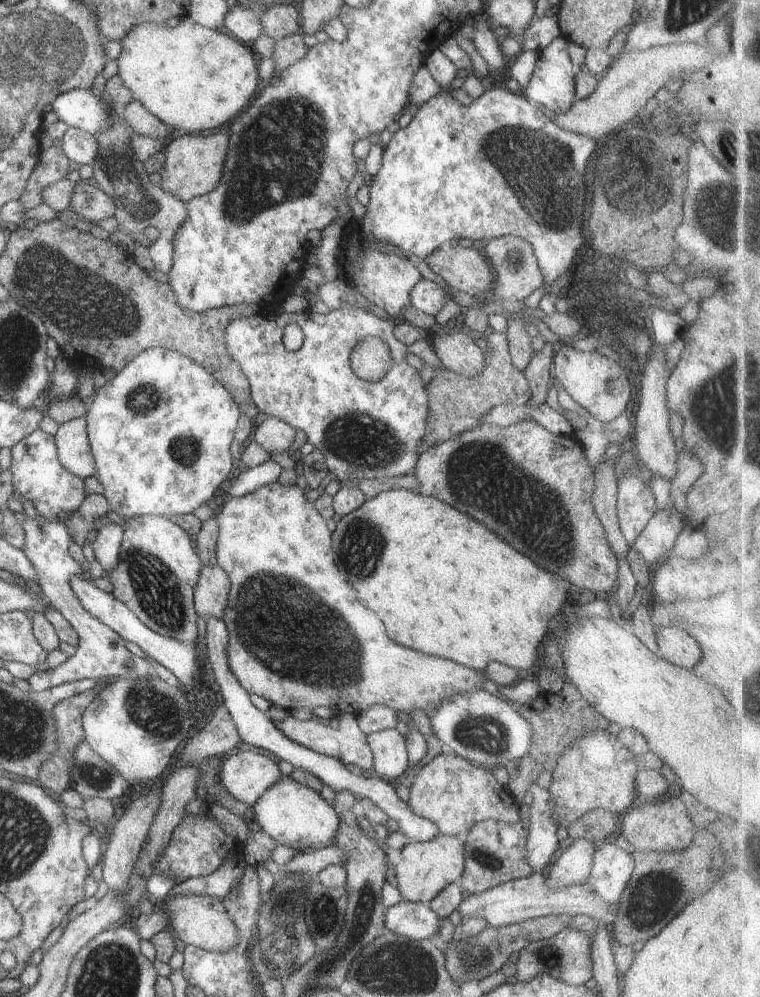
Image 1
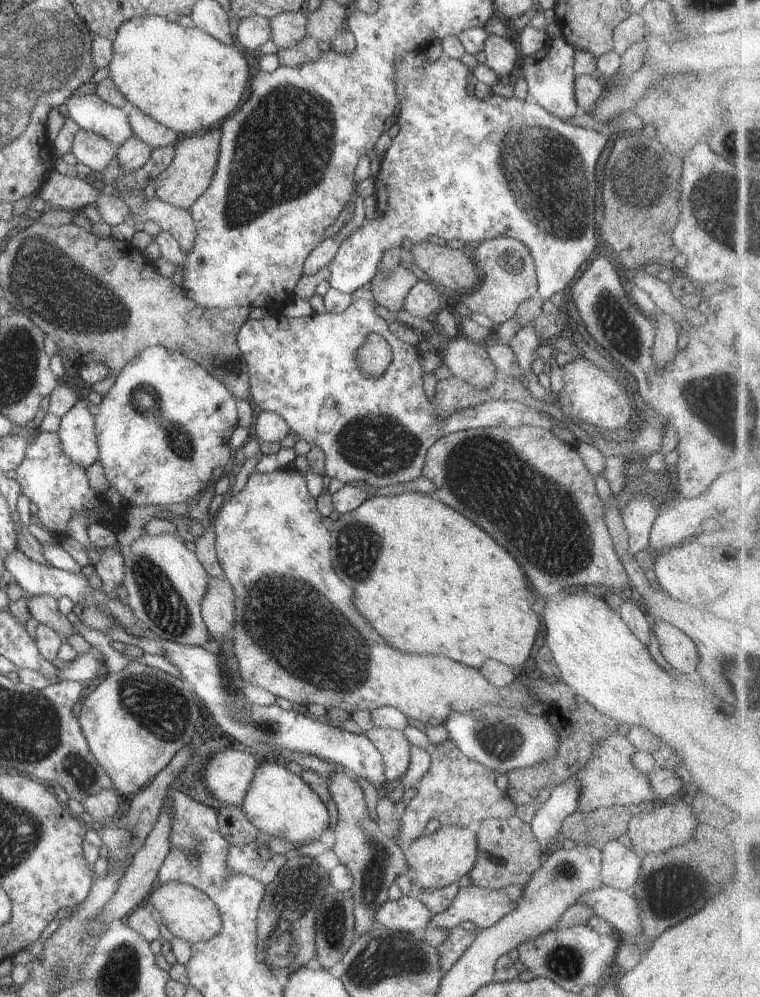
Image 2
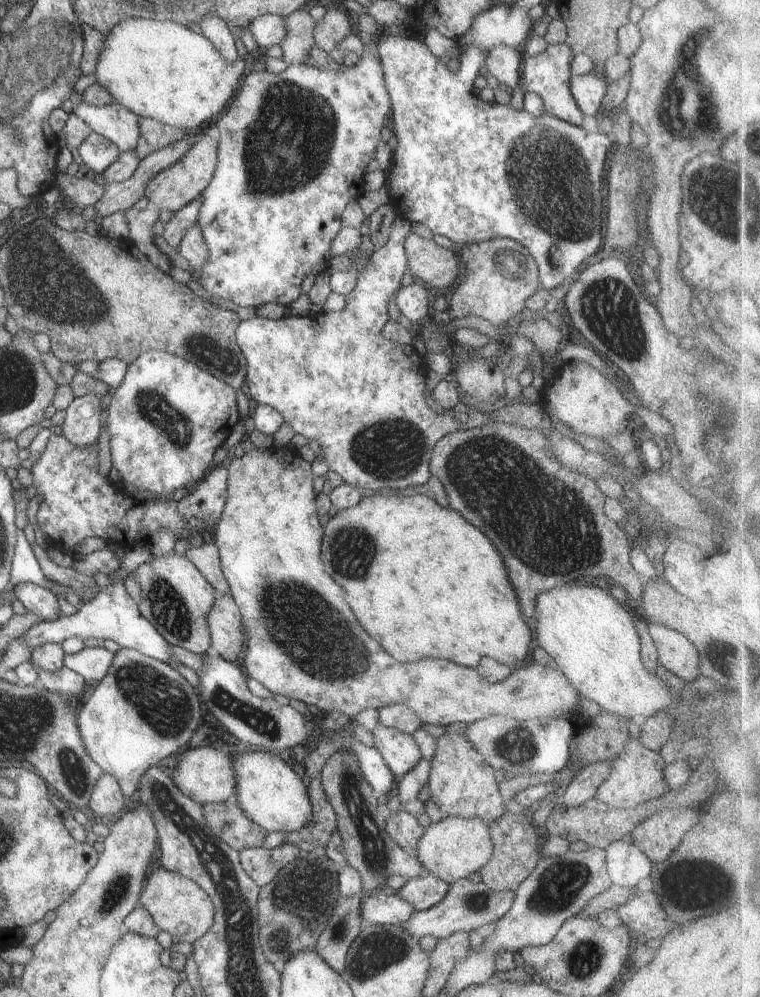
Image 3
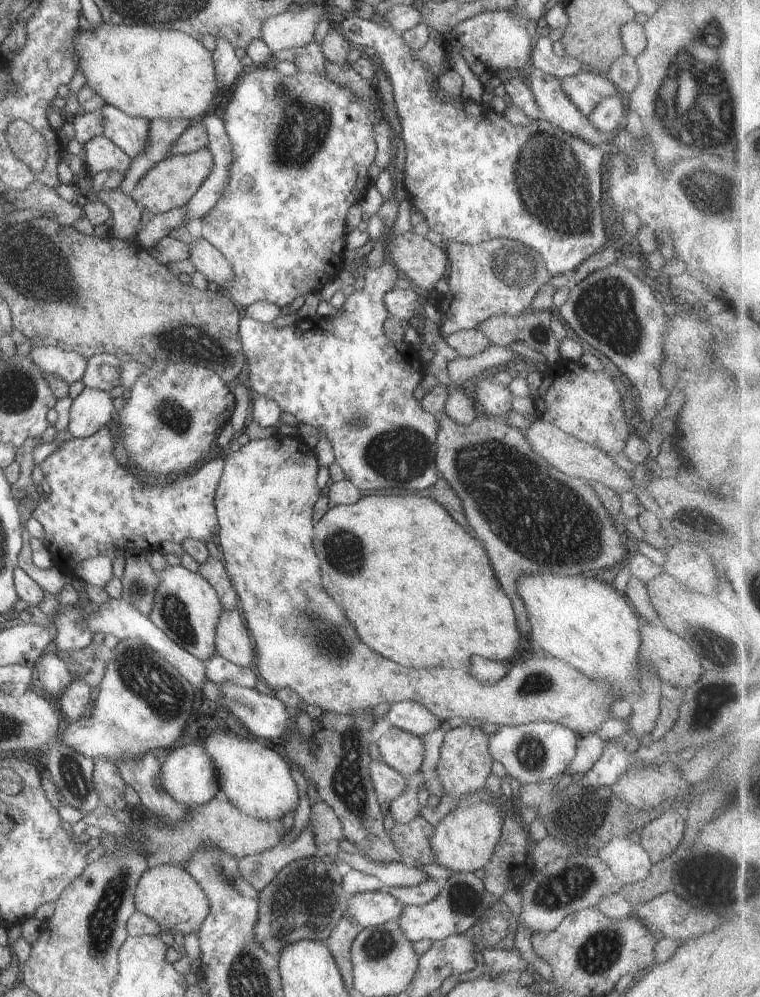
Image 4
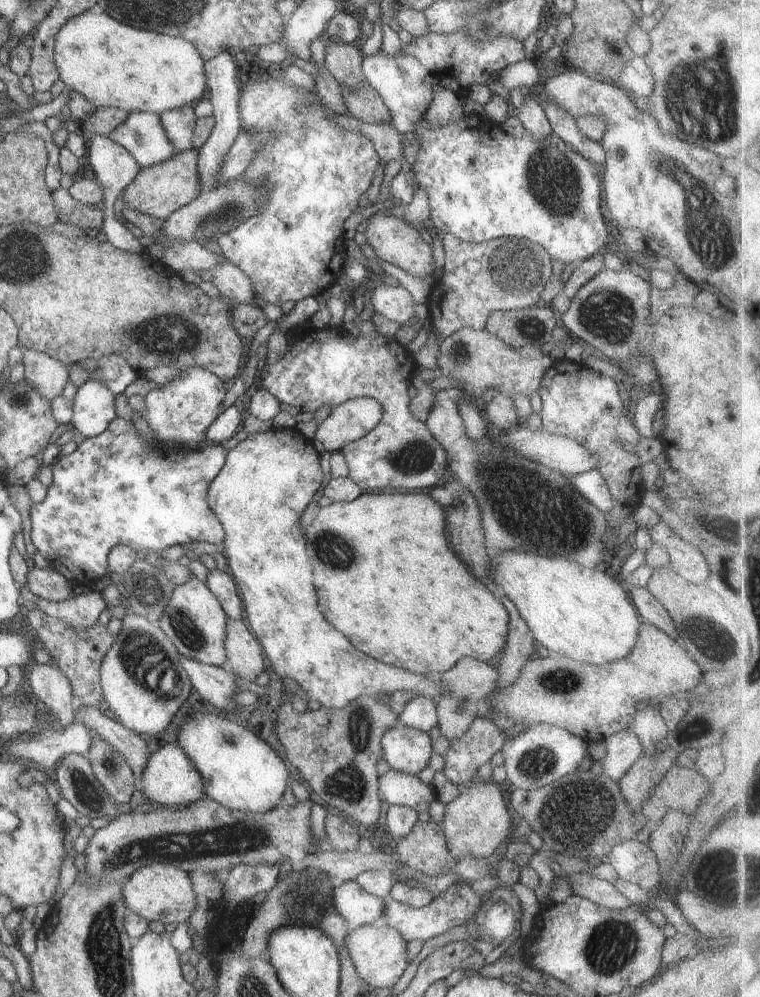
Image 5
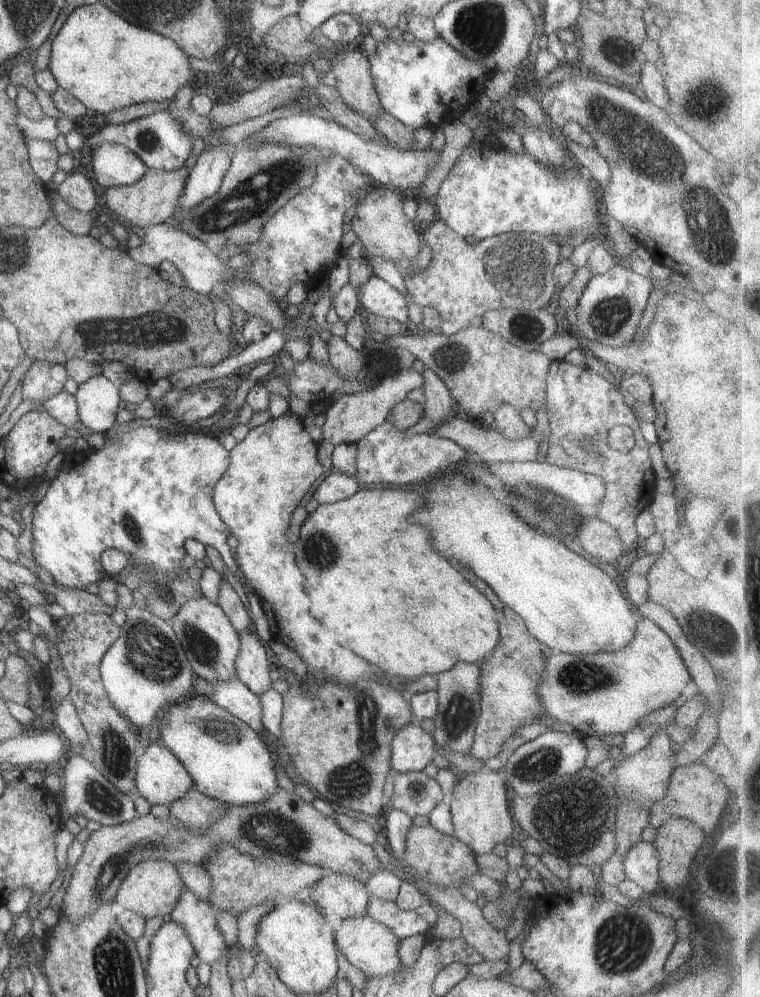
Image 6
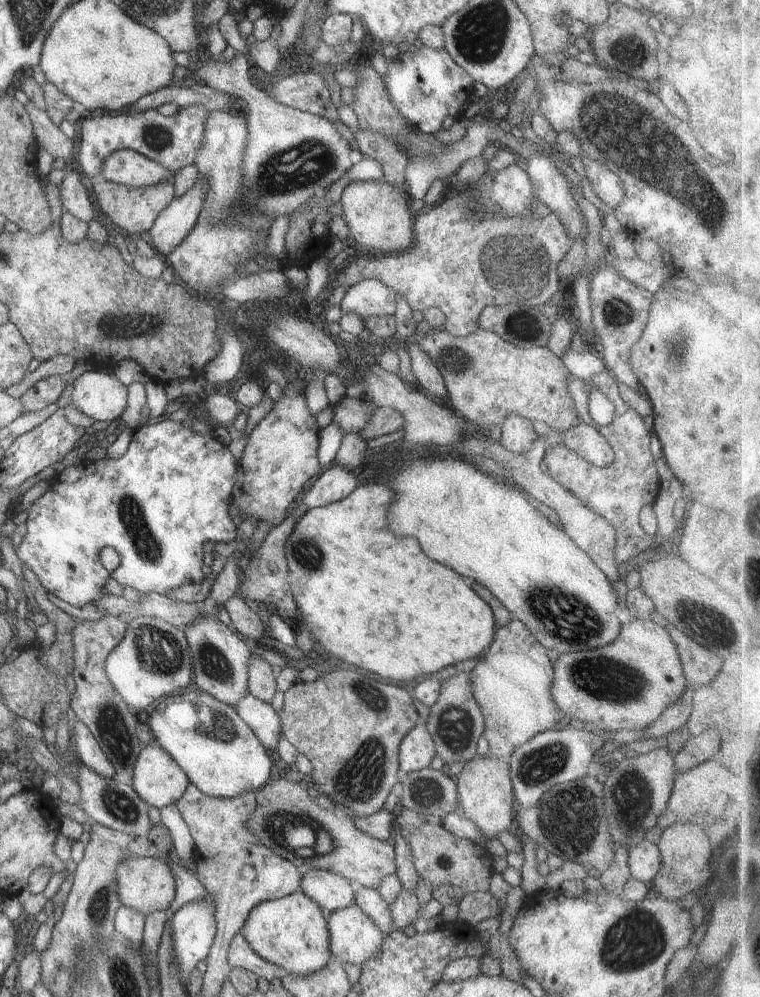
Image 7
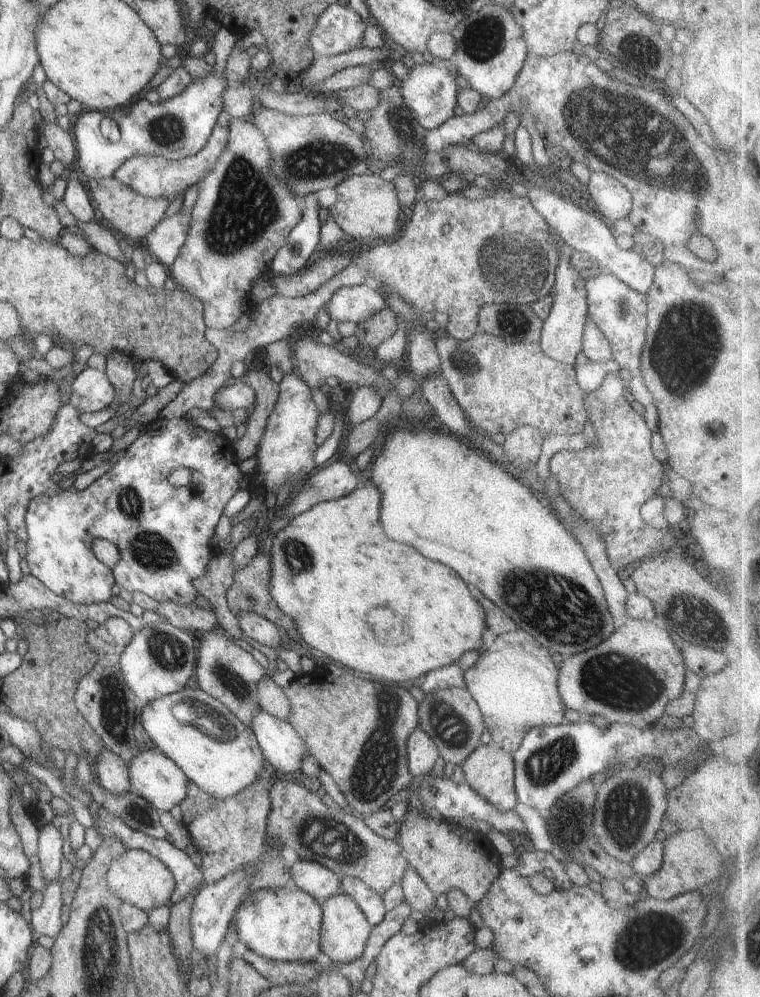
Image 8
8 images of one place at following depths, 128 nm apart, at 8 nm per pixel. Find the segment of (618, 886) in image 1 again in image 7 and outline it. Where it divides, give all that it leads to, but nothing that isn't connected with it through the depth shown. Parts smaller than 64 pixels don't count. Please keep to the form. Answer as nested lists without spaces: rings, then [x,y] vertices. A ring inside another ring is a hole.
[[[644,838],[630,850],[627,863],[631,870],[631,876],[649,886],[661,867],[659,848]]]

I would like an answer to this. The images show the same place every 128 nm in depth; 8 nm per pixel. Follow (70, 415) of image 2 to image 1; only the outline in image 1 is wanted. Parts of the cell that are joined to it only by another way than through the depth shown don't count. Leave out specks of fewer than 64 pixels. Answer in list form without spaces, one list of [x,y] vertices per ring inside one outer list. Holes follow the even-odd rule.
[[[85,416],[59,424],[54,440],[59,462],[67,471],[82,478],[95,474],[95,458],[89,443]]]

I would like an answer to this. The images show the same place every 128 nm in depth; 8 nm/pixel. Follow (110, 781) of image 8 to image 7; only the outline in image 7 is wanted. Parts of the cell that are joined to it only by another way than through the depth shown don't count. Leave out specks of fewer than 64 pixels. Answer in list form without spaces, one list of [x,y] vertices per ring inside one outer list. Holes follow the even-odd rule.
[[[76,720],[76,745],[80,753],[80,764],[86,765],[94,773],[105,779],[114,779],[116,767],[98,744],[90,729],[80,720]]]

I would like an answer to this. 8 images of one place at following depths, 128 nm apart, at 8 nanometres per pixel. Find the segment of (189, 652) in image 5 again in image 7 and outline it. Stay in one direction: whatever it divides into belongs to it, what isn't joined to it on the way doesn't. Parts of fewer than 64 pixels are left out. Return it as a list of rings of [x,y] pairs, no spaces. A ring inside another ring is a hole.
[[[201,617],[186,627],[185,635],[189,644],[194,682],[201,691],[227,705],[235,707],[239,700],[249,694],[249,664],[253,644],[236,630],[224,623]]]

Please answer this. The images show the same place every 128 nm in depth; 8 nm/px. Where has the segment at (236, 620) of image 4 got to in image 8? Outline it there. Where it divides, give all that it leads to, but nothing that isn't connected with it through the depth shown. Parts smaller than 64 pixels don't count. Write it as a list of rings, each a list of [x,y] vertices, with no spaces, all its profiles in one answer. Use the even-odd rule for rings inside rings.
[[[266,675],[257,682],[257,693],[262,710],[274,718],[287,722],[291,704],[284,688]]]

